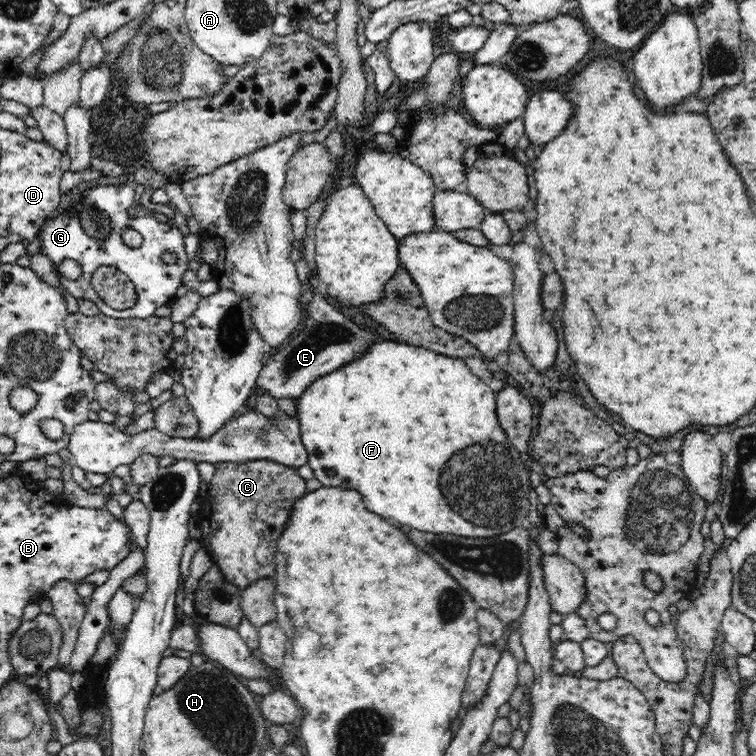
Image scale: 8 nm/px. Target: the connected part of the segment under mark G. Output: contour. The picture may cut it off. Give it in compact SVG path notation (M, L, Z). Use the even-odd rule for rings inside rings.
M126 182L122 184L106 184L106 185L96 185L86 188L78 194L76 200L72 203L72 206L64 212L56 211L56 216L52 214L51 217L44 220L44 224L40 225L39 231L35 234L35 237L40 242L39 253L46 256L52 261L52 264L60 264L64 258L74 259L84 267L84 276L80 280L66 280L65 278L59 278L59 284L65 288L74 298L77 300L91 300L100 310L101 314L107 316L108 318L150 318L150 316L155 316L154 312L160 308L160 306L168 305L173 303L179 294L183 291L182 286L182 276L186 272L188 266L188 259L186 257L186 251L184 249L184 237L180 233L180 229L175 226L174 223L168 219L160 218L155 213L145 212L138 209L137 207L137 195L139 191L138 188L128 184ZM84 211L102 211L106 217L108 217L109 229L107 230L107 235L100 239L100 237L90 237L86 234L82 225L82 212ZM130 226L134 230L138 230L143 236L143 243L137 247L130 247L124 243L122 239L122 227ZM164 254L174 254L176 259L173 264L168 264L162 259ZM104 265L114 265L118 267L125 275L129 276L129 279L135 284L136 290L138 291L138 304L130 310L116 310L110 308L93 289L91 285L91 276L94 271L97 270L99 266Z

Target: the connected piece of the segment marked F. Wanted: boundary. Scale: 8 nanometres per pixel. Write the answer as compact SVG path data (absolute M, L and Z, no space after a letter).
M376 337L364 352L360 352L347 363L341 364L336 370L328 371L328 374L313 380L294 402L301 441L307 450L307 465L313 470L313 477L322 483L322 487L356 489L364 497L364 502L370 506L372 512L382 514L384 518L392 518L402 526L410 526L420 532L450 533L472 538L503 535L510 529L527 526L531 491L536 492L539 502L544 506L551 504L552 493L545 484L540 483L534 489L531 487L531 471L520 459L520 451L510 442L509 436L497 419L495 393L490 389L490 385L488 386L484 380L468 369L464 359L444 356L398 340Z

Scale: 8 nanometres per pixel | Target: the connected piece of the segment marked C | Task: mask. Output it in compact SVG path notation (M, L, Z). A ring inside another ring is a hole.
M258 459L243 463L215 464L215 474L206 492L200 496L202 506L197 520L204 531L206 549L212 554L213 561L229 582L234 582L243 590L256 580L274 574L276 540L280 540L292 504L307 493L305 479L296 472L296 469L274 460Z

